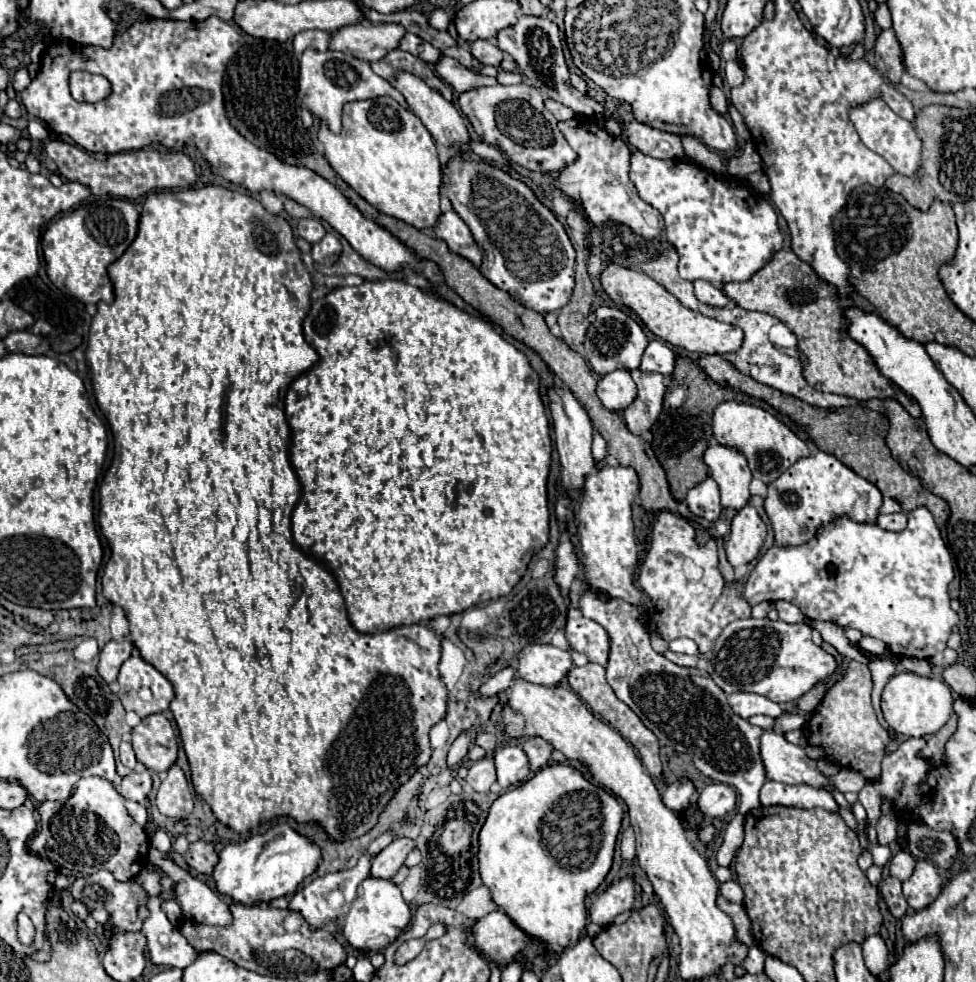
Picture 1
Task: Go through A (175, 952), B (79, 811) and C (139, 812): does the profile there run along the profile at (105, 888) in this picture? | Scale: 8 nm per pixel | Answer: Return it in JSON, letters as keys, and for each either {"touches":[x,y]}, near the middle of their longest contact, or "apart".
{"A":{"touches":[144,889]},"B":{"touches":[111,873]},"C":"apart"}

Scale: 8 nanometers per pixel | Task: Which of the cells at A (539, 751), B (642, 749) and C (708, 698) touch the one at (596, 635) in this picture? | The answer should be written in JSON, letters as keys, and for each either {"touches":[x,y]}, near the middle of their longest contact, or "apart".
{"A":"apart","B":{"touches":[597,663]},"C":{"touches":[607,635]}}

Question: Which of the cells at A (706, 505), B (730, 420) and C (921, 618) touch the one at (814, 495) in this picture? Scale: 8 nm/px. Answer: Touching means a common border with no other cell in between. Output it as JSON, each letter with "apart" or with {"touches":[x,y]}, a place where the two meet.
{"A":"apart","B":{"touches":[790,466]},"C":{"touches":[813,537]}}

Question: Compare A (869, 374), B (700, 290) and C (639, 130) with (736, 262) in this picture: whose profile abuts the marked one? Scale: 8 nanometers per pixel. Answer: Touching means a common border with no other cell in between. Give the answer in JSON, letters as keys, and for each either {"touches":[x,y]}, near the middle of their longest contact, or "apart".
{"A":{"touches":[756,272]},"B":{"touches":[708,281]},"C":{"touches":[656,156]}}

